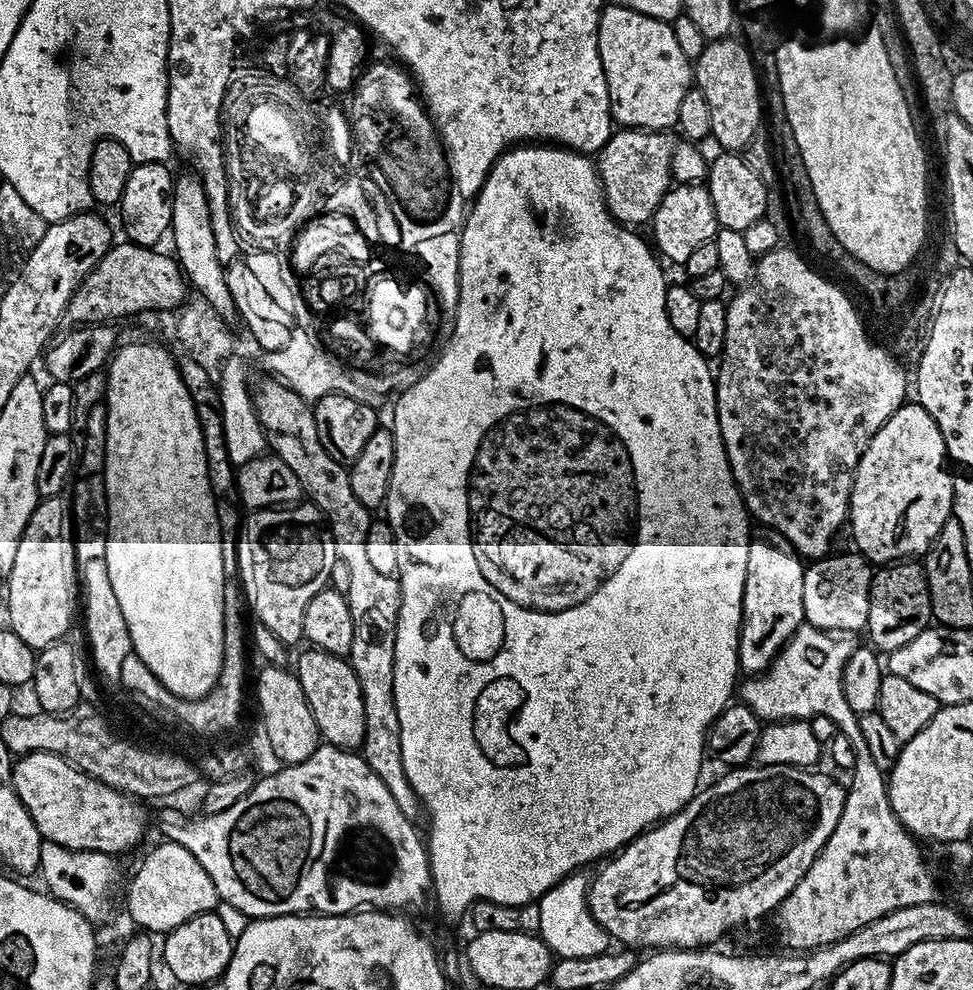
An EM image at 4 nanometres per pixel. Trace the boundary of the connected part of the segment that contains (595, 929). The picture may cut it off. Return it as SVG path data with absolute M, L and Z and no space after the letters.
M573 874L559 880L548 893L540 897L540 929L538 935L544 945L552 951L553 957L590 958L609 951L610 937L608 931L592 918L588 909L589 877L584 874Z

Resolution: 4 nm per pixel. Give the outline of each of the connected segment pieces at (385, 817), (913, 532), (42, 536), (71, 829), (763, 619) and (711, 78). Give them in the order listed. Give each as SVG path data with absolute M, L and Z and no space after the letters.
M321 743L319 748L310 754L306 762L289 764L279 769L281 772L272 772L269 776L257 779L252 789L230 810L222 810L222 814L201 815L201 820L184 820L184 816L174 806L164 807L158 816L158 826L165 832L167 839L174 844L186 846L198 862L202 862L202 870L210 874L210 882L218 890L221 901L236 906L242 914L249 918L263 918L265 916L295 916L297 914L319 914L321 916L344 916L347 912L361 910L408 910L404 908L420 908L424 903L429 903L432 892L432 872L428 869L428 852L425 841L416 833L416 824L398 810L398 802L386 786L382 786L382 778L370 770L363 755L347 748L336 748L332 744Z
M905 402L901 404L900 409L874 434L874 438L870 438L870 446L866 446L866 450L862 454L862 458L858 462L856 472L854 473L846 524L849 529L852 527L852 540L856 543L854 545L855 551L876 566L887 566L893 562L907 561L909 558L923 557L924 553L931 548L932 543L936 541L936 536L942 530L942 526L953 515L952 477L953 473L950 471L948 451L944 445L942 434L934 422L934 418L930 418L928 411L918 402Z
M63 495L45 496L39 501L30 514L30 522L26 522L26 530L22 534L22 542L18 542L18 555L14 558L14 566L6 573L8 580L8 621L7 627L26 646L33 650L48 648L51 644L61 643L72 624L72 615L78 612L78 563L74 532L70 527L70 504Z
M30 752L27 756L19 757L12 765L12 785L18 798L22 798L22 806L26 806L30 818L34 818L44 840L58 842L76 852L117 854L134 847L144 836L144 816L132 805L135 804L133 797L88 776L58 754Z
M757 527L751 533L746 554L746 582L740 615L738 658L740 672L755 678L772 665L772 659L788 647L788 640L805 623L802 586L805 561L778 530Z
M725 38L705 43L702 54L694 61L694 84L710 105L711 139L717 140L721 149L739 153L756 136L756 127L762 124L762 84L758 79L758 69L754 57L739 39Z

